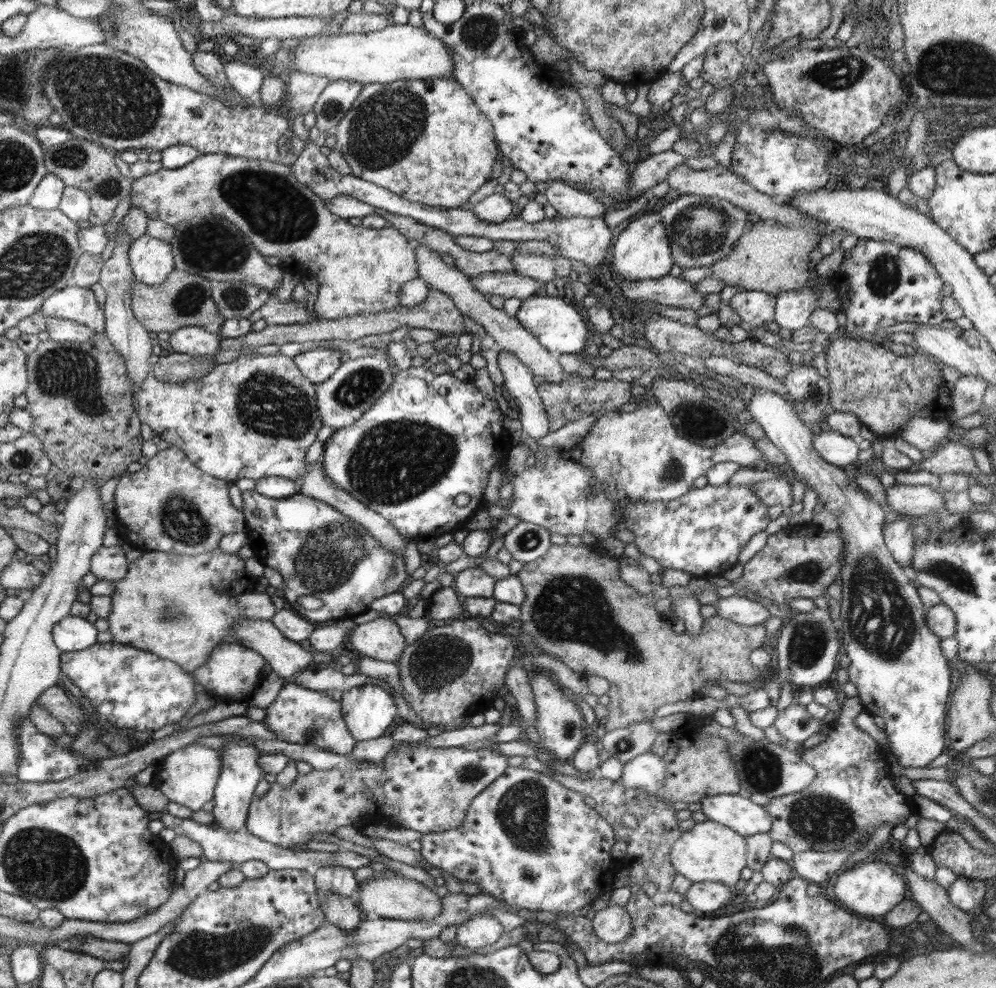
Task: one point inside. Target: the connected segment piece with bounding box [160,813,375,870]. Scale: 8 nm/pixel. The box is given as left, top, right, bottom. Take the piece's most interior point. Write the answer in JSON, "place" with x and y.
{"place":[218,845]}

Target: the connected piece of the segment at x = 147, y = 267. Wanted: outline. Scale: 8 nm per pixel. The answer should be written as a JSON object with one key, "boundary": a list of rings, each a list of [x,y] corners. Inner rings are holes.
{"boundary":[[[147,235],[134,240],[128,251],[128,260],[135,280],[147,285],[162,284],[176,269],[171,245]]]}

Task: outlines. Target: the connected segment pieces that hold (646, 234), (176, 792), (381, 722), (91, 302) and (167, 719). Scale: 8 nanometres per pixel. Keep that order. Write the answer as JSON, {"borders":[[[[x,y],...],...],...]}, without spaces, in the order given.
{"borders":[[[[659,212],[645,213],[625,222],[619,229],[616,242],[611,247],[611,272],[631,281],[662,278],[668,275],[675,261],[664,226],[663,216]]],[[[200,743],[189,744],[170,755],[165,756],[156,763],[155,784],[164,793],[169,802],[177,802],[196,812],[206,802],[212,800],[215,794],[214,786],[217,786],[219,776],[224,767],[219,749],[208,748]]],[[[371,683],[345,690],[341,704],[347,728],[356,743],[382,736],[398,718],[394,698]]],[[[71,283],[43,300],[40,311],[45,317],[70,320],[98,333],[105,329],[104,311],[98,307],[93,288],[82,288]]],[[[96,644],[82,651],[64,652],[62,667],[64,674],[80,688],[94,713],[118,729],[157,731],[167,725],[184,723],[196,694],[203,690],[192,673],[184,672],[179,664],[124,644]]]]}

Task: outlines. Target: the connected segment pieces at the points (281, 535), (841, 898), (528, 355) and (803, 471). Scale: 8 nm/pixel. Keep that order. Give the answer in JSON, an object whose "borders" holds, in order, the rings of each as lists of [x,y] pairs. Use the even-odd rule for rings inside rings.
{"borders":[[[[241,491],[241,496],[243,500],[243,511],[245,519],[247,520],[247,530],[245,533],[248,535],[249,543],[252,548],[255,549],[256,556],[270,568],[278,571],[282,578],[284,578],[284,583],[282,584],[279,593],[281,594],[284,600],[288,601],[288,604],[292,605],[293,612],[302,616],[302,618],[307,619],[308,621],[321,625],[329,624],[332,622],[332,618],[354,618],[356,614],[365,614],[366,610],[370,610],[372,603],[377,599],[383,598],[383,596],[392,595],[393,593],[398,592],[400,586],[404,584],[404,578],[408,576],[406,570],[404,570],[404,559],[399,554],[393,554],[387,548],[384,548],[381,545],[381,542],[378,542],[363,526],[360,526],[356,521],[350,520],[347,516],[344,516],[344,513],[338,512],[334,507],[329,504],[326,504],[324,501],[316,500],[315,497],[304,496],[302,493],[296,493],[288,498],[268,498],[259,492],[254,491]],[[301,596],[314,596],[322,600],[324,606],[320,610],[305,610],[302,608],[297,600]]],[[[880,861],[857,864],[854,868],[849,867],[838,874],[836,884],[834,884],[834,896],[848,911],[861,917],[874,919],[884,916],[902,899],[908,897],[908,890],[901,873]]],[[[416,246],[416,260],[418,260],[419,278],[421,278],[429,288],[435,288],[444,294],[447,294],[456,305],[456,308],[466,316],[469,316],[478,325],[482,324],[485,332],[492,336],[496,342],[496,347],[502,351],[508,351],[518,355],[521,361],[533,370],[534,376],[543,378],[544,383],[560,384],[569,375],[559,363],[557,355],[552,354],[547,348],[544,348],[540,341],[529,331],[526,330],[520,321],[504,309],[495,308],[490,301],[480,294],[472,284],[467,274],[460,269],[451,267],[444,263],[440,253],[426,248],[426,246]]],[[[754,388],[754,397],[748,408],[753,420],[762,426],[765,437],[786,455],[798,480],[816,490],[824,509],[839,512],[837,532],[843,540],[845,550],[840,572],[842,602],[839,629],[841,645],[850,658],[850,666],[846,668],[849,681],[857,686],[857,695],[864,711],[872,717],[880,716],[884,719],[884,732],[888,735],[890,752],[899,764],[906,768],[924,768],[945,751],[946,702],[952,690],[952,678],[948,668],[949,660],[944,658],[941,651],[942,639],[926,627],[927,610],[922,605],[917,586],[912,582],[909,571],[898,564],[885,545],[884,516],[888,512],[860,488],[845,468],[826,462],[814,450],[812,429],[802,422],[789,400],[779,394]]]]}

